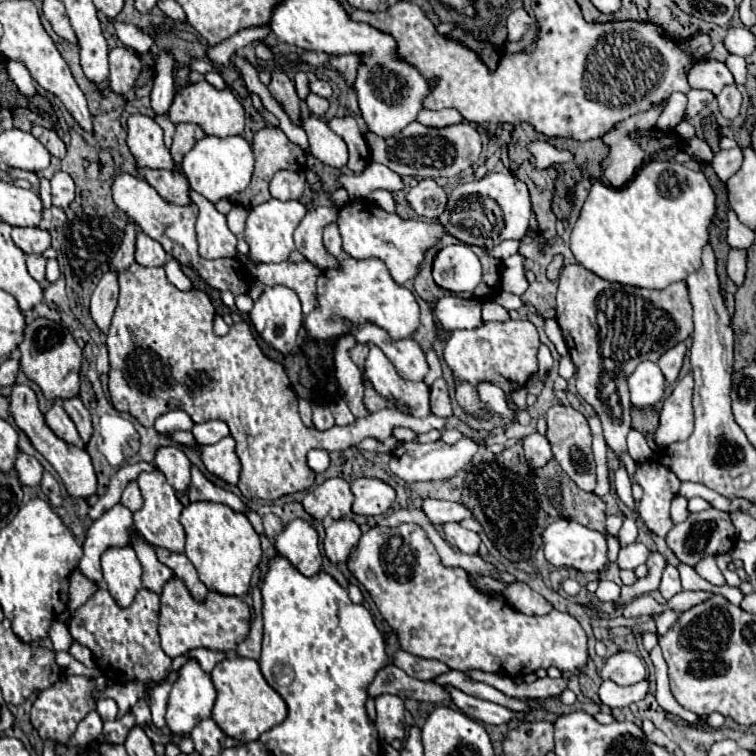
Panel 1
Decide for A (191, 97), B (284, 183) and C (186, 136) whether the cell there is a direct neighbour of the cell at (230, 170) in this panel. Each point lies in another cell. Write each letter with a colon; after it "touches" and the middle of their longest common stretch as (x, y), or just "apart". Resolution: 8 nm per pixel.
A: touches (225, 136)
B: apart
C: touches (191, 148)

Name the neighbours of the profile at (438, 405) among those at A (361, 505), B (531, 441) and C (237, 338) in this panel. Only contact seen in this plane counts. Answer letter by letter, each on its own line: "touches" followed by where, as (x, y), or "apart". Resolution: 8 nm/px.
A: apart
B: apart
C: touches (438, 416)

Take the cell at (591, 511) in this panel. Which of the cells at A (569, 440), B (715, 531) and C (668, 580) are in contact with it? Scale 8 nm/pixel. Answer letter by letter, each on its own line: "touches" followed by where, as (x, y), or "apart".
A: touches (570, 477)
B: apart
C: apart

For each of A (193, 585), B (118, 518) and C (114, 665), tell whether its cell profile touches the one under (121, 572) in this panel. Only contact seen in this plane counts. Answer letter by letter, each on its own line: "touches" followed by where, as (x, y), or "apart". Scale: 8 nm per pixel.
A: apart
B: touches (102, 555)
C: touches (116, 601)

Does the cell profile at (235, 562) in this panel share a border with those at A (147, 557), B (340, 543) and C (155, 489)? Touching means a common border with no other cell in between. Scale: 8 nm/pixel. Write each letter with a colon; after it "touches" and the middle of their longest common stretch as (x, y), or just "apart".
A: apart
B: apart
C: touches (183, 528)

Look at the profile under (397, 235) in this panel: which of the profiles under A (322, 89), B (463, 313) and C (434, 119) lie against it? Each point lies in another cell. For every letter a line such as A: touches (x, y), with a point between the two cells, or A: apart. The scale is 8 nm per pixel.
A: apart
B: apart
C: apart

